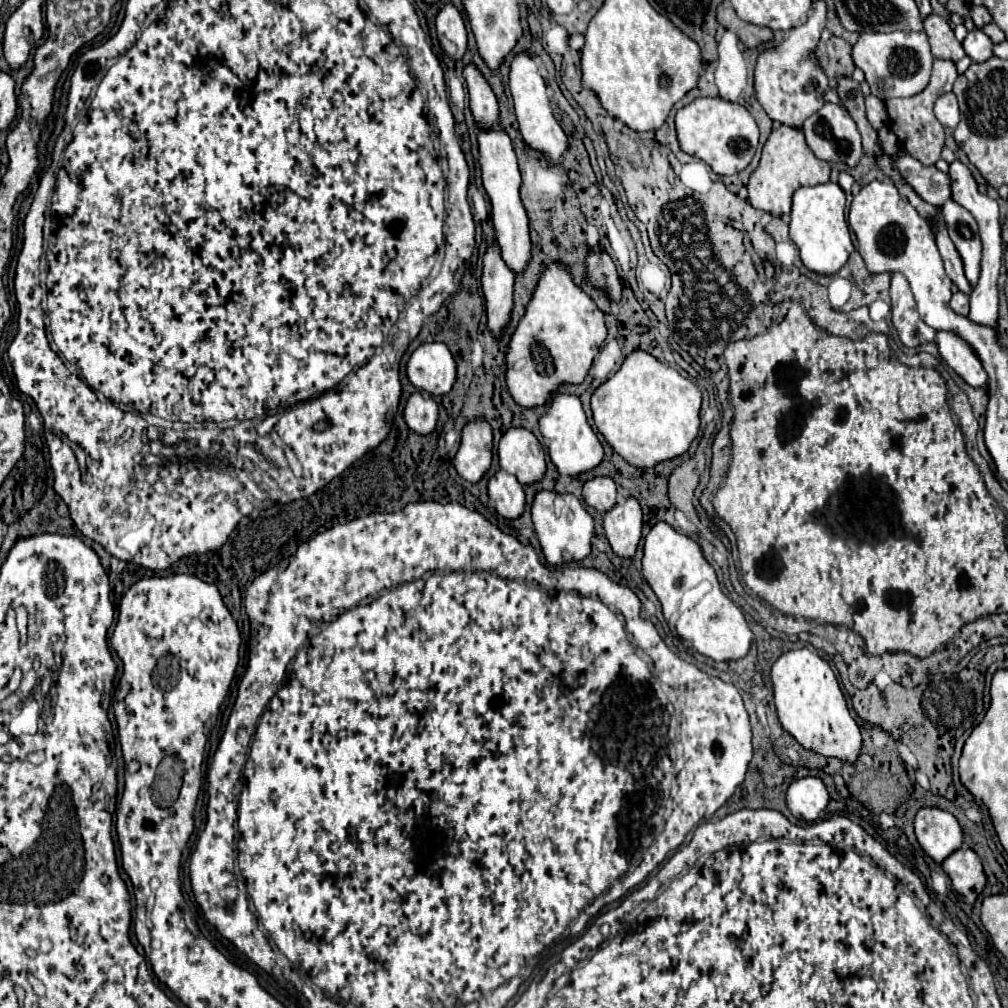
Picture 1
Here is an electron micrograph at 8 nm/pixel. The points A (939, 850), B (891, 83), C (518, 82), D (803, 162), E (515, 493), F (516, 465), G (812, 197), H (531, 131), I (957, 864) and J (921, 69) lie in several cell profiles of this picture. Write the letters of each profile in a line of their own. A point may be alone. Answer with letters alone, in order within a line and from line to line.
A
B J
C H
D
E
F
G
I

